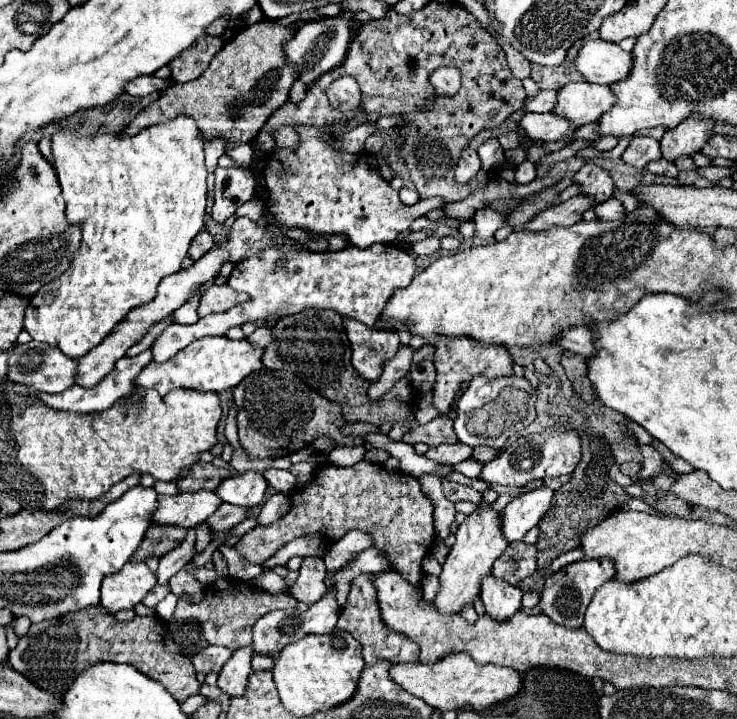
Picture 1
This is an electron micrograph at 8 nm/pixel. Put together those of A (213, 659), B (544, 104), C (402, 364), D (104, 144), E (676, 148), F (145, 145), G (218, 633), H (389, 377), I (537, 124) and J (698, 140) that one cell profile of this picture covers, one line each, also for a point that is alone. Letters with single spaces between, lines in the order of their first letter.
A
B
C H
D F
E J
G
I

